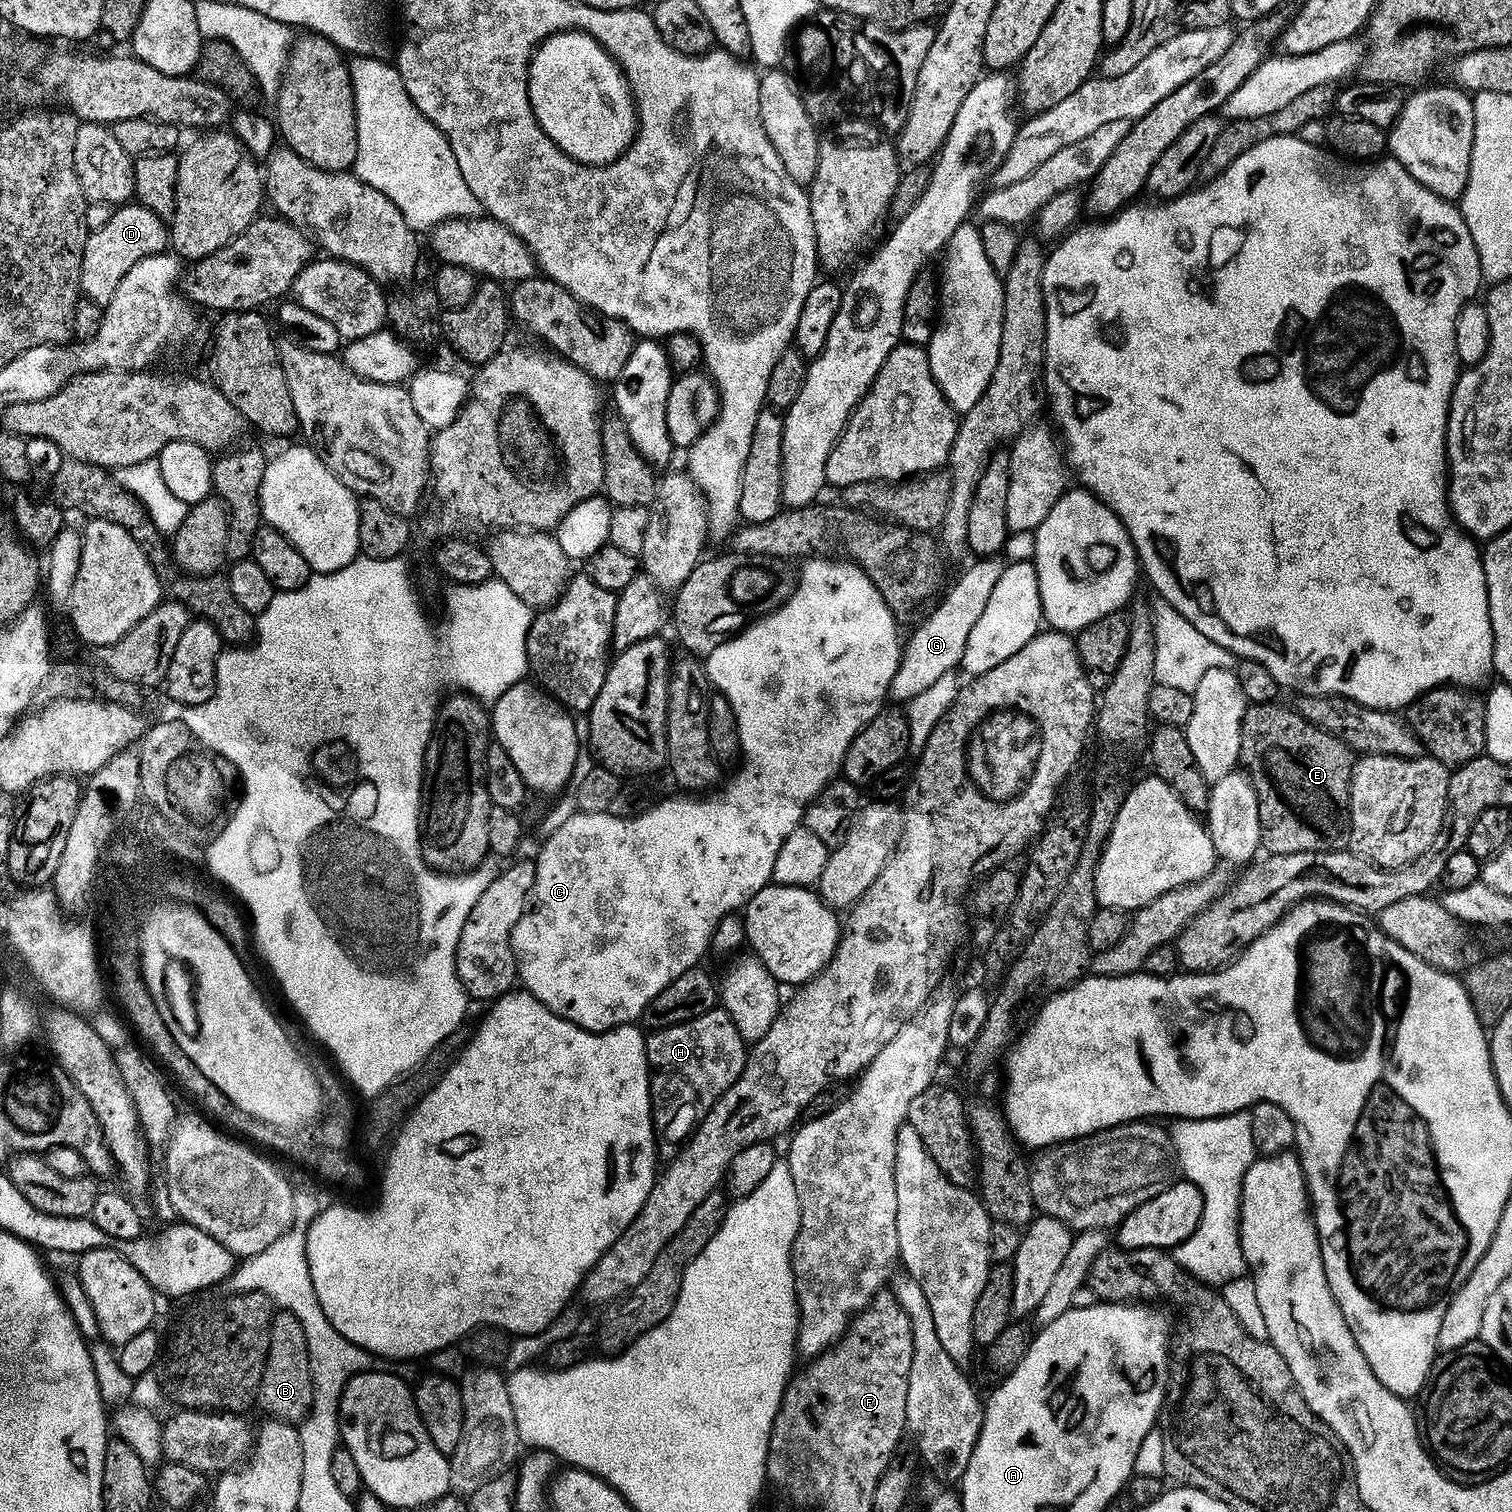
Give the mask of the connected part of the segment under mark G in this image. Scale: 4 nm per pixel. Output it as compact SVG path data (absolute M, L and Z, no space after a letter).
M998 554L972 562L976 564L970 565L953 582L952 589L944 596L944 601L929 614L928 618L913 632L909 640L907 637L906 645L901 653L900 665L888 687L888 696L891 699L907 702L918 698L918 694L922 694L922 690L926 690L927 687L934 686L934 682L938 682L938 678L942 678L942 674L960 668L960 659L966 650L966 638L970 638L970 630L974 630L974 622L978 622L978 614L982 614L982 610L986 610L986 602L990 602L990 596L998 584L998 579L1007 568L1008 562L1007 559L1004 559L1002 554Z

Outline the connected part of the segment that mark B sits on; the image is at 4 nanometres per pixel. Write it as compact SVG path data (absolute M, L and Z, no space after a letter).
M277 1311L268 1331L268 1353L258 1393L259 1407L268 1411L274 1420L285 1420L299 1425L312 1408L312 1371L310 1354L306 1346L306 1330L293 1312Z

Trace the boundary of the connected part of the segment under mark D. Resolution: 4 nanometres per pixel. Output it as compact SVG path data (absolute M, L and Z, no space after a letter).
M128 202L117 207L104 226L89 231L80 271L81 293L95 304L106 305L114 290L118 290L118 282L126 278L130 266L142 258L165 251L169 244L170 232L161 216L146 210L139 202Z

